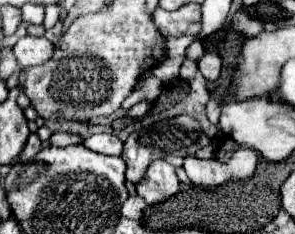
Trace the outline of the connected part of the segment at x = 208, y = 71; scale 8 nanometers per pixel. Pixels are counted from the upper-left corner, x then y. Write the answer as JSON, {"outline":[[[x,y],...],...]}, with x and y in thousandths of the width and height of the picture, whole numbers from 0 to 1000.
{"outline":[[[695,226],[675,261],[675,303],[702,346],[736,346],[742,312],[749,312],[749,252],[729,226]]]}

